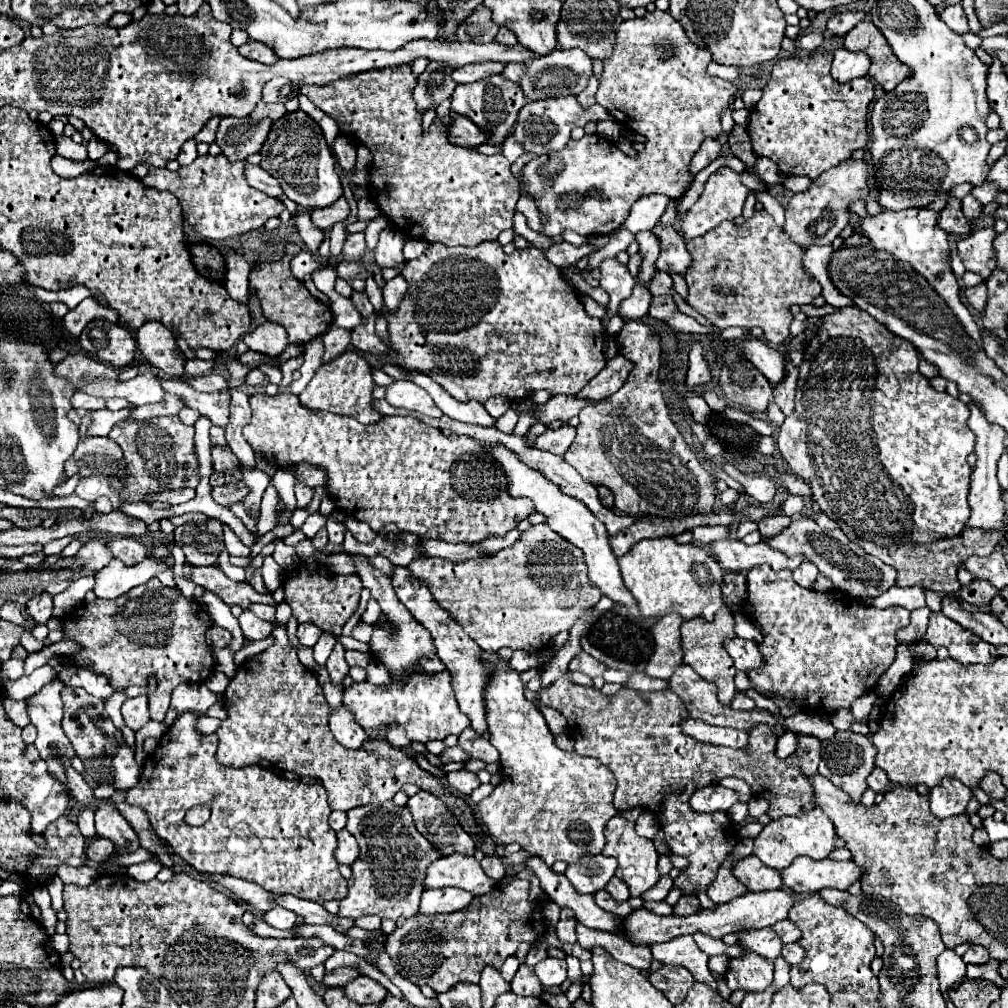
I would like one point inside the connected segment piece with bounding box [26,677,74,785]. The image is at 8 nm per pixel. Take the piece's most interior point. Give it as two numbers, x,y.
45,708

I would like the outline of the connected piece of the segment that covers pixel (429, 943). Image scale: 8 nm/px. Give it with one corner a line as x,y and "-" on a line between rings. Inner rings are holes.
506,875
496,885
494,891
490,891
482,897
474,897
472,903
466,909
460,909
458,913
448,913
448,915
422,915
422,913
418,913
410,919
398,919
394,933
386,937
386,953
392,957
394,965
398,965
398,971
402,973
402,977
406,977
408,981
412,981
418,987
428,985
436,993
444,993
460,981
478,983
480,971
486,965
500,969
502,963
510,955
516,955
520,941
534,945
544,935
546,927
544,927
542,907
538,901
532,901
528,897
528,893
530,893
530,883
526,879
516,879
512,875

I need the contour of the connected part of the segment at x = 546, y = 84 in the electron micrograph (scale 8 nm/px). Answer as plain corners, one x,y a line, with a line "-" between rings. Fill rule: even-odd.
556,49
546,57
536,57
530,63
526,63
526,77
522,77
520,87
528,101
578,95
586,87
588,75
592,75
592,61
582,49
570,49
570,51

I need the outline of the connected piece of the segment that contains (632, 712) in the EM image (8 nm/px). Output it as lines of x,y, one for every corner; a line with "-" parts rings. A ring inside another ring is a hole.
562,675
554,685
544,689
540,701
568,719
568,733
574,737
576,753
598,759
614,773
614,807
618,811
638,805
654,813
672,853
690,861
690,867
674,881
686,895
706,891
718,867
736,845
732,821
718,821
716,817
690,809
688,799
696,789
712,785
722,777
737,777
746,781
754,797
768,799
774,817
802,815
814,809
814,789
808,775
816,773
820,763
820,741
816,737
806,735
806,739
800,739
798,751
786,759
776,757
776,737
768,725
750,729
750,745
746,751
698,743
680,729
688,713
676,693
644,693
622,687
616,695
604,695
594,687
574,683
568,675

